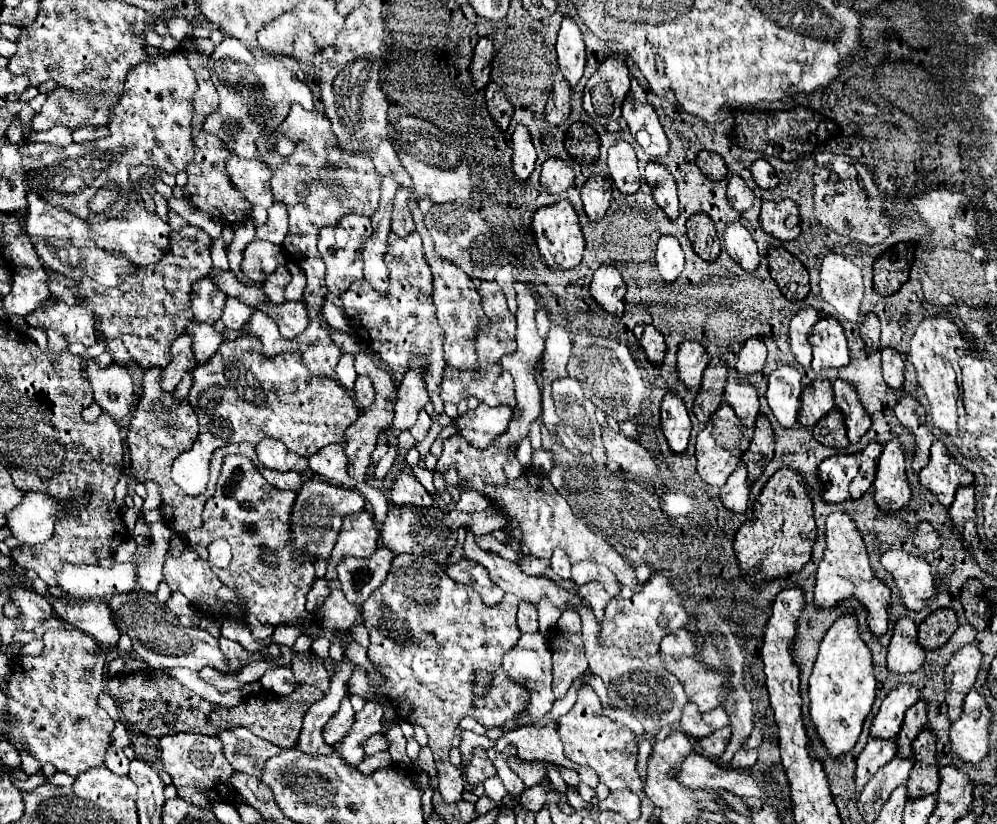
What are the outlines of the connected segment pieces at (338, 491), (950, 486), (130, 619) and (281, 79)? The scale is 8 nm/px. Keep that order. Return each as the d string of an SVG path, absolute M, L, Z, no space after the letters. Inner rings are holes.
M318 478L308 480L294 504L292 510L292 532L296 534L296 546L308 548L312 558L326 560L336 544L336 532L340 530L340 516L348 512L360 512L364 508L364 498L360 492L350 488L338 488L330 482L320 482Z
M936 440L932 444L930 462L926 468L920 470L918 478L920 484L924 484L932 494L938 496L942 504L946 504L946 508L954 502L958 486L974 482L974 474L956 462L942 440Z
M134 588L132 594L118 594L116 598L110 598L110 608L118 628L132 638L132 648L138 652L138 656L142 656L146 664L150 664L150 668L162 670L182 666L198 672L204 666L212 666L224 674L232 672L218 646L218 638L202 628L184 628L166 608L166 604L162 604L154 594L142 594L138 588Z
M226 36L214 50L214 54L210 56L210 76L212 82L220 94L220 106L218 112L214 112L212 116L206 118L204 130L210 134L216 134L220 140L224 140L238 156L244 158L256 158L258 150L256 150L256 138L260 136L260 132L276 132L280 130L280 124L284 122L284 118L288 116L288 110L292 106L292 102L302 104L304 110L314 110L314 96L310 92L310 88L306 86L306 82L298 80L294 70L288 68L288 64L282 58L274 58L270 54L262 54L262 56L254 56L240 40Z

